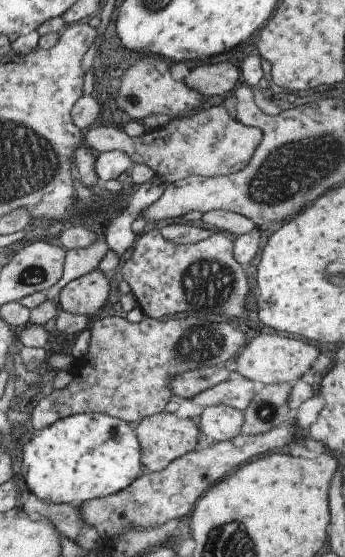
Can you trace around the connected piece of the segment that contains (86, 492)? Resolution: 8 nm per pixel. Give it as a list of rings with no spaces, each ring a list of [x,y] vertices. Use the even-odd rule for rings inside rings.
[[[74,413],[34,430],[21,445],[22,486],[49,503],[79,505],[115,494],[140,474],[141,451],[133,425],[102,413]]]

